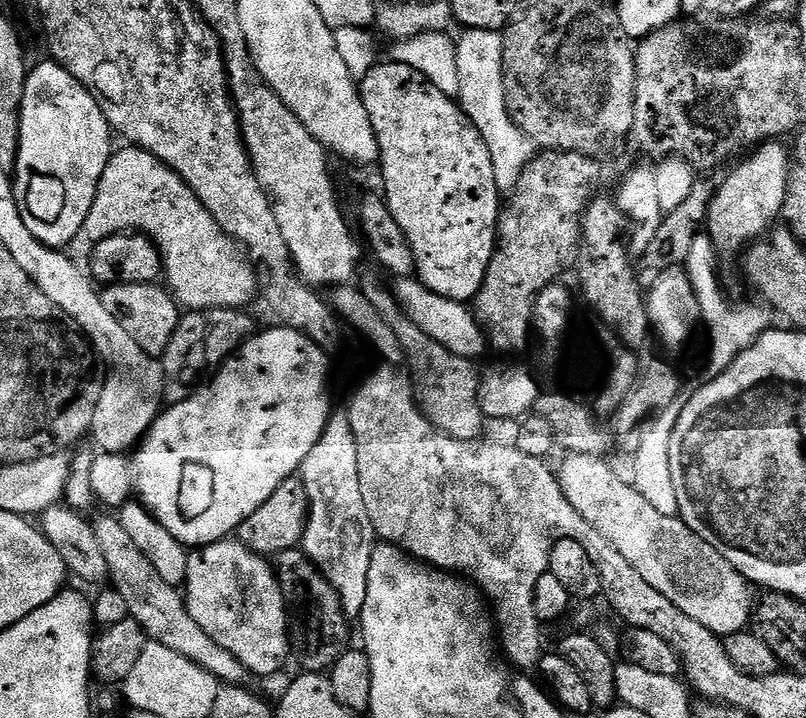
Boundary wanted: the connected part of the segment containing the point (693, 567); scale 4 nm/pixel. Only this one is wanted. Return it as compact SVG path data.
M571 454L563 458L558 479L570 506L574 506L658 594L666 594L682 614L690 614L694 622L702 622L706 630L721 638L749 627L754 607L753 589L714 546L691 532L679 515L665 514L651 500L642 498L635 486L629 481L627 484L607 464L607 459Z

